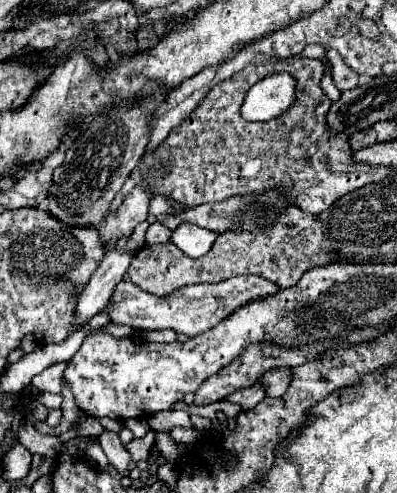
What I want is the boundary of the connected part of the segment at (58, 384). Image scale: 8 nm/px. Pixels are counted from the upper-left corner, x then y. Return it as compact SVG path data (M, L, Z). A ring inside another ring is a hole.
M61 362L50 366L42 373L34 376L31 383L37 387L40 392L61 394L63 371L66 365L66 362Z

